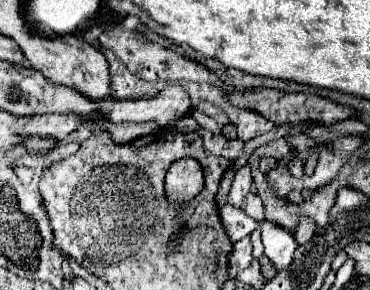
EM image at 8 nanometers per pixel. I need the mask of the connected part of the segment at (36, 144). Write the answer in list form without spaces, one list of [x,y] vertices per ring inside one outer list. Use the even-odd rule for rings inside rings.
[[[27,138],[27,140],[23,142],[23,146],[27,148],[29,154],[45,156],[51,148],[57,146],[57,140],[51,140],[51,138]]]

